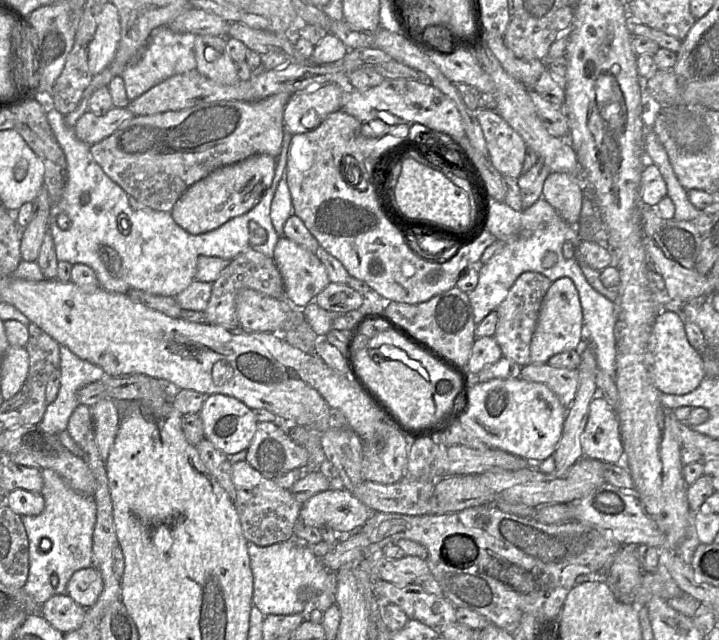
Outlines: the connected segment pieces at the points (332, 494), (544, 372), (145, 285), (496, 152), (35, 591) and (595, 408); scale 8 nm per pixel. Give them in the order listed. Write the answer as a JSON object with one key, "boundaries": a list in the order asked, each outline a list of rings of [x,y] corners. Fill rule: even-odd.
{"boundaries":[[[[333,486],[303,503],[299,520],[307,526],[329,527],[338,535],[349,535],[358,530],[372,513],[352,492]]],[[[529,363],[522,367],[520,378],[546,385],[568,409],[578,389],[578,369],[555,368],[547,363]]],[[[52,108],[47,112],[47,120],[56,141],[65,155],[68,171],[68,181],[63,196],[58,203],[52,204],[49,215],[48,229],[53,238],[56,257],[58,261],[67,261],[72,265],[85,264],[89,266],[94,271],[101,288],[122,294],[127,294],[130,289],[138,289],[150,294],[171,296],[175,297],[181,309],[204,311],[211,296],[212,283],[195,280],[197,258],[200,255],[219,257],[230,261],[241,253],[257,251],[273,258],[275,245],[279,237],[284,236],[284,224],[293,214],[287,175],[284,174],[293,136],[290,132],[284,129],[281,151],[276,157],[273,180],[262,199],[247,213],[231,218],[212,231],[193,235],[181,228],[173,220],[170,212],[153,210],[139,204],[118,184],[112,181],[94,160],[90,152],[92,145],[88,145],[77,138],[74,128],[65,124],[63,114]],[[61,212],[64,212],[71,220],[71,226],[68,230],[61,230],[56,223],[57,215]],[[101,246],[109,246],[118,253],[121,259],[121,266],[117,275],[110,273],[101,258]]],[[[494,109],[478,110],[477,120],[493,167],[502,176],[519,178],[527,148],[523,138]]],[[[43,468],[41,476],[43,487],[40,494],[45,501],[44,510],[39,515],[21,516],[29,554],[29,572],[23,590],[40,606],[53,595],[65,594],[74,572],[92,566],[93,531],[97,514],[93,496],[74,491],[51,469]],[[43,538],[51,542],[47,551],[40,549]]],[[[600,394],[590,403],[581,445],[583,454],[587,458],[611,464],[621,464],[624,459],[623,440],[617,414]]]]}

